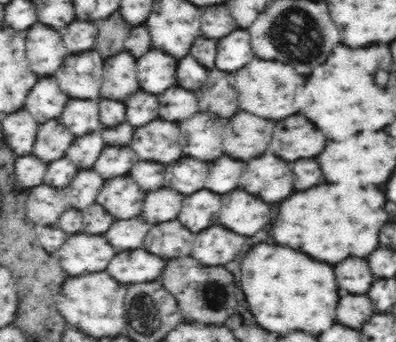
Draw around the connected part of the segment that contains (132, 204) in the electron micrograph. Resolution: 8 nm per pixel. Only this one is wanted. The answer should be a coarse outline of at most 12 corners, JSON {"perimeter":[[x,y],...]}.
{"perimeter":[[132,177],[104,183],[96,203],[116,219],[140,215],[146,193]]}

